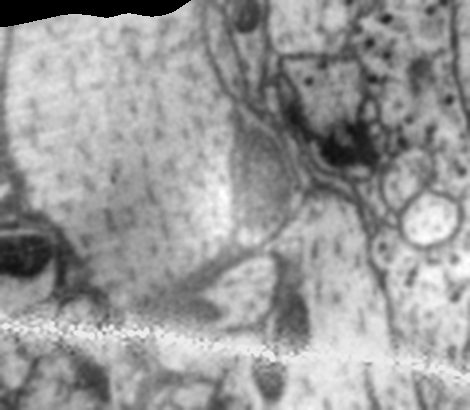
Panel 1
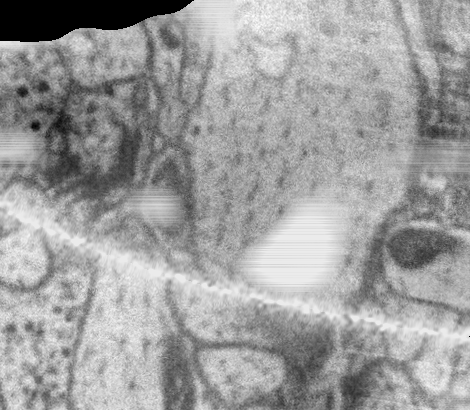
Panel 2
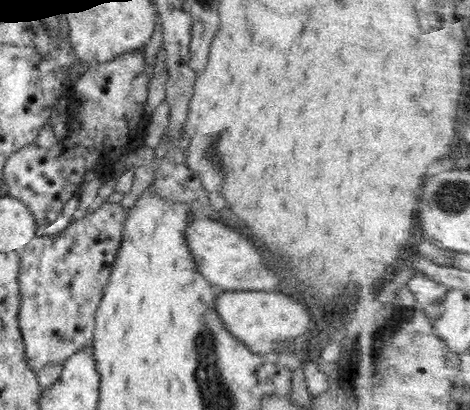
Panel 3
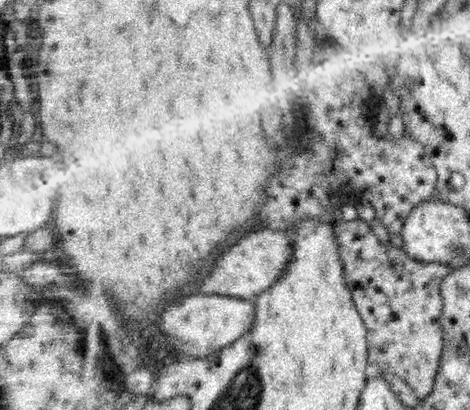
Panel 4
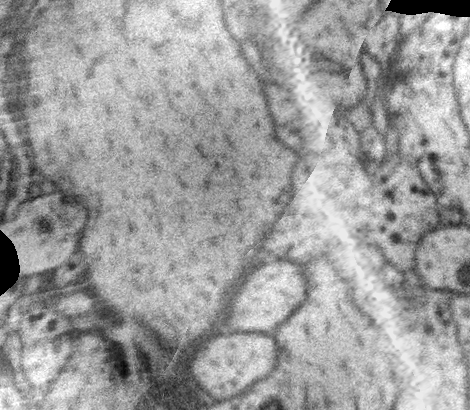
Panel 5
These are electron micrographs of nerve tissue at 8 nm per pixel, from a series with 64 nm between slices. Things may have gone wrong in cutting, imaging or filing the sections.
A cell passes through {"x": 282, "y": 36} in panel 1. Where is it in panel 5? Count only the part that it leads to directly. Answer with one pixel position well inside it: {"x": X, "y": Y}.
{"x": 345, "y": 25}

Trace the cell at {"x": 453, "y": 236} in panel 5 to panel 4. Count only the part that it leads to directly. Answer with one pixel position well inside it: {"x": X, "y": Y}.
{"x": 436, "y": 232}

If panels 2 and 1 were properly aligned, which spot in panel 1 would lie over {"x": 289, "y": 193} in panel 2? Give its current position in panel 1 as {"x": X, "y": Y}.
{"x": 145, "y": 186}

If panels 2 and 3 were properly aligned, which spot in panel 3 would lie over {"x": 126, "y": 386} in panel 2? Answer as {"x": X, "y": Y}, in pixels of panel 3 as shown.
{"x": 154, "y": 332}

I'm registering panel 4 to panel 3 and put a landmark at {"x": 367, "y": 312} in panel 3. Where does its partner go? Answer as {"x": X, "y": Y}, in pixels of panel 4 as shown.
{"x": 92, "y": 306}

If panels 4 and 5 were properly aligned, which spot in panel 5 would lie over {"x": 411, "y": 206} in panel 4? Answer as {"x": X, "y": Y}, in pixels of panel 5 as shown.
{"x": 413, "y": 236}

